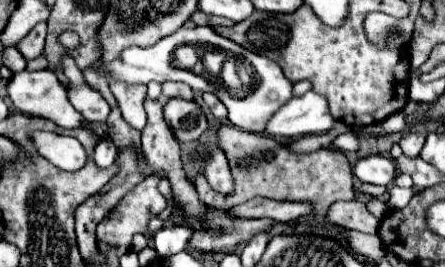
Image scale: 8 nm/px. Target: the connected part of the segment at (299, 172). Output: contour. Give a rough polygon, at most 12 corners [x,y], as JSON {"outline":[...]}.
{"outline":[[217,130],[235,180],[199,198],[229,210],[251,198],[305,200],[321,220],[353,200],[345,154],[291,152],[265,134]]}

